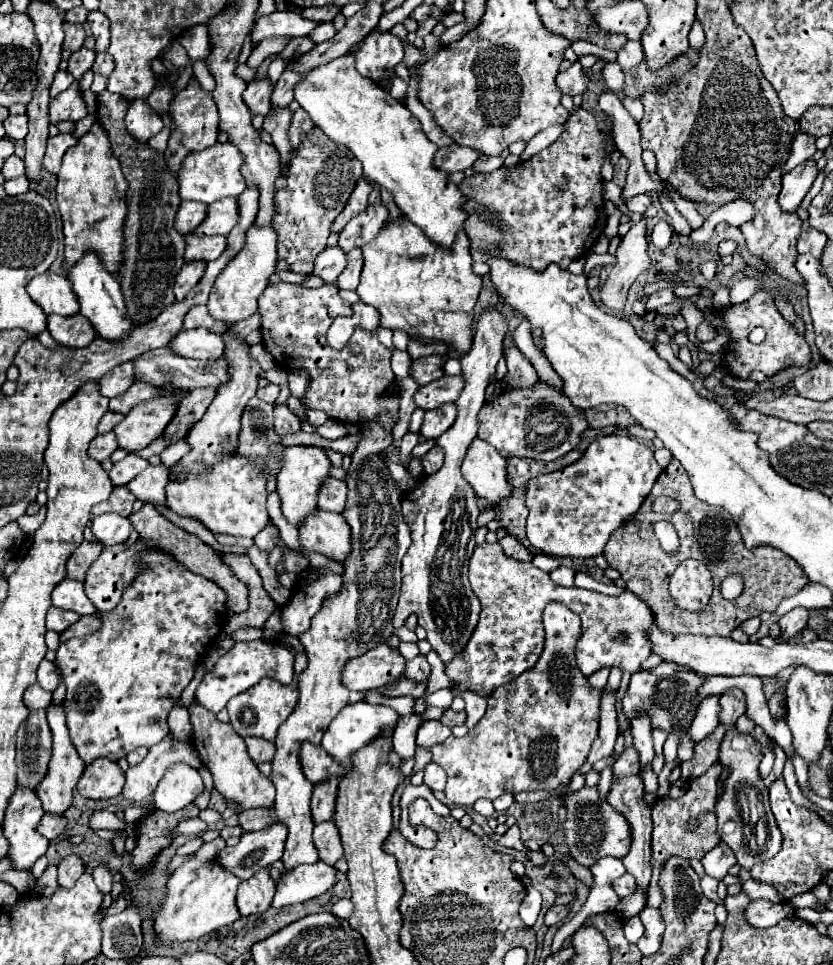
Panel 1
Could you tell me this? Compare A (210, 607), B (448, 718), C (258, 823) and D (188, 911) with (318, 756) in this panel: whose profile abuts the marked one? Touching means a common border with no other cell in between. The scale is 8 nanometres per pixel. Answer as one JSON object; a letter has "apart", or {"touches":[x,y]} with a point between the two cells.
{"A":"apart","B":"apart","C":"apart","D":"apart"}

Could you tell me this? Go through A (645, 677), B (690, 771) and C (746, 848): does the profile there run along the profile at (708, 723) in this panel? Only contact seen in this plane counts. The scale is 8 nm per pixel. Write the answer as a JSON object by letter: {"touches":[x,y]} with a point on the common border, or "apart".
{"A":{"touches":[689,727]},"B":{"touches":[709,735]},"C":{"touches":[719,708]}}

